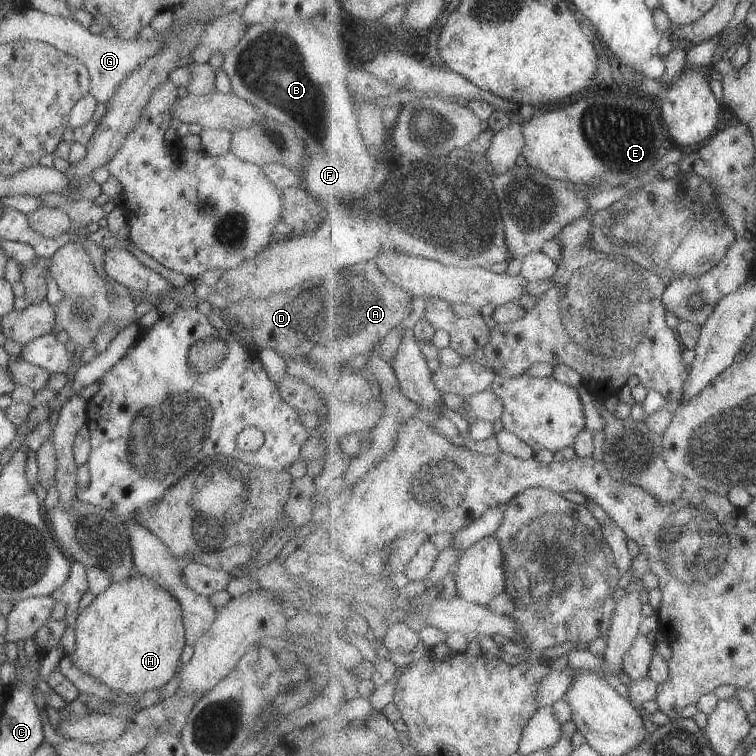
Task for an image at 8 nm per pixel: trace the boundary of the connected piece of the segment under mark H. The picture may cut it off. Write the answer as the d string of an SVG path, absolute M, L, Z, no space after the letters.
M138 573L123 581L112 582L88 607L81 609L73 630L77 636L76 646L67 654L80 671L96 677L114 692L139 696L147 690L160 689L174 676L179 670L180 656L187 644L183 612L178 599L168 589Z

